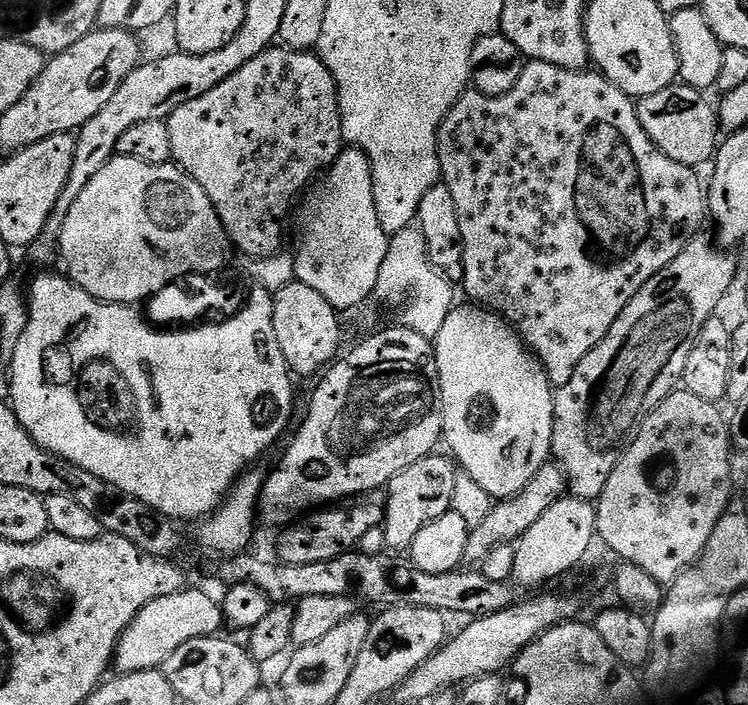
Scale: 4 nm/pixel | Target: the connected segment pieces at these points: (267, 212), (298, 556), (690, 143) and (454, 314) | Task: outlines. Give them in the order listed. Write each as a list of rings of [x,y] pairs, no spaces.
[[[283,46],[267,48],[265,52],[258,54],[258,58],[246,62],[246,66],[242,66],[242,70],[238,70],[238,74],[230,74],[230,78],[226,78],[226,82],[218,82],[218,86],[214,86],[214,90],[202,94],[202,98],[194,98],[190,102],[178,106],[178,110],[174,110],[174,114],[168,117],[167,122],[170,130],[172,160],[191,180],[198,182],[198,186],[202,186],[202,190],[206,190],[206,198],[210,198],[231,247],[233,244],[233,249],[237,253],[244,253],[257,258],[273,256],[281,251],[280,243],[284,240],[284,219],[287,218],[288,211],[292,208],[292,199],[296,195],[299,197],[321,173],[340,157],[340,153],[346,147],[346,137],[342,134],[338,90],[332,72],[326,70],[326,66],[320,61],[319,55],[313,54],[311,51],[296,52],[292,48]]]
[[[380,490],[362,492],[359,496],[333,503],[313,515],[317,516],[312,520],[312,528],[287,529],[289,532],[280,540],[279,559],[286,564],[305,564],[322,562],[340,556],[343,552],[353,551],[366,530],[383,525],[387,509],[388,497]]]
[[[674,83],[666,90],[658,90],[658,94],[641,96],[636,100],[638,122],[642,122],[642,130],[666,154],[666,158],[674,158],[674,162],[685,164],[687,168],[696,168],[713,159],[722,139],[720,117],[709,97],[689,84]]]
[[[464,302],[461,308],[460,305],[453,307],[452,312],[446,314],[446,322],[442,322],[442,330],[438,330],[434,347],[436,349],[436,365],[440,375],[440,401],[444,407],[443,439],[446,441],[446,444],[448,440],[449,450],[447,449],[447,451],[454,457],[455,463],[470,478],[474,478],[474,482],[478,482],[478,486],[482,486],[482,490],[486,490],[486,494],[492,496],[493,501],[499,502],[514,499],[519,492],[526,490],[526,486],[532,481],[534,474],[538,474],[538,470],[542,470],[542,466],[549,463],[552,456],[554,402],[556,397],[554,395],[554,386],[548,380],[546,370],[541,366],[540,361],[528,351],[524,341],[516,333],[516,329],[503,316],[471,302]]]

